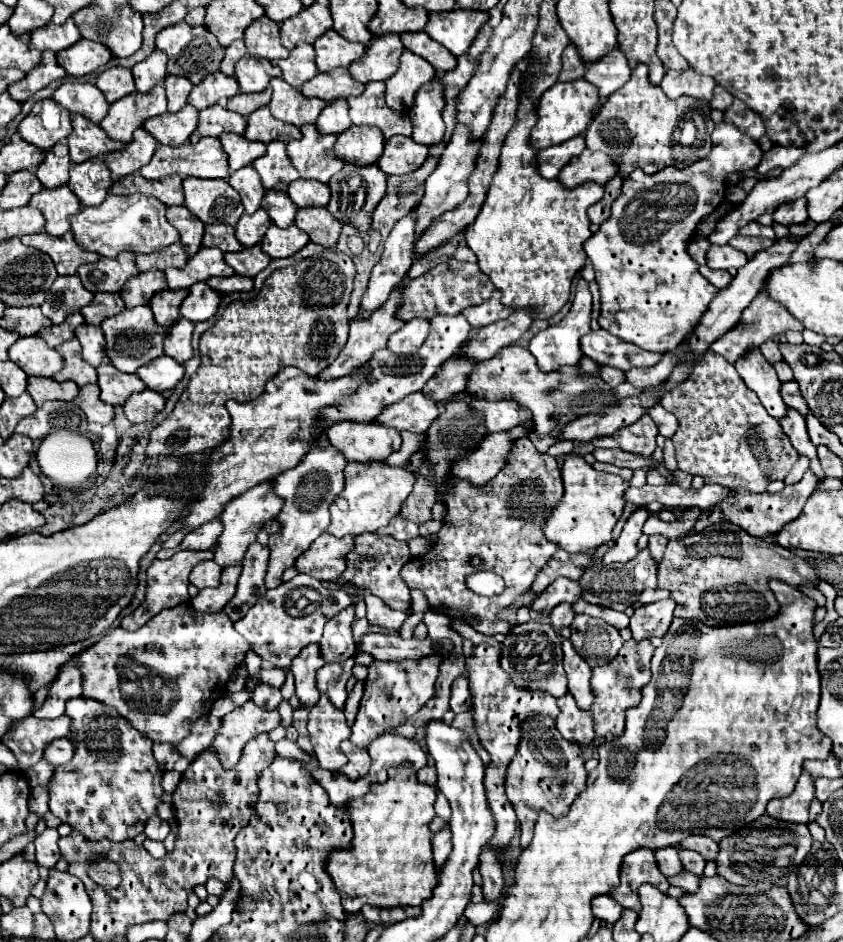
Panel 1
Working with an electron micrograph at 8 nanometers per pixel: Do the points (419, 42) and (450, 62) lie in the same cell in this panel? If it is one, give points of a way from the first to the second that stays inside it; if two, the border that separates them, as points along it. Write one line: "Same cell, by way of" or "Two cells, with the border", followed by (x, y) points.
Same cell, by way of (425, 52)

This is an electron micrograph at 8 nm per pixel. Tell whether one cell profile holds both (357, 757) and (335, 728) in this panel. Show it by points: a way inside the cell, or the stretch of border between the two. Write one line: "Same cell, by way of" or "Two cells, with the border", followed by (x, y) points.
Two cells, with the border (334, 773), (347, 764), (347, 756), (342, 752), (341, 743), (344, 740), (350, 739)

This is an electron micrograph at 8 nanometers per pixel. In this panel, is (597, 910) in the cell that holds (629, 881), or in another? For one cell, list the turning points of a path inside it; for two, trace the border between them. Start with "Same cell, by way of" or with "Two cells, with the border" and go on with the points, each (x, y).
Two cells, with the border (610, 895), (613, 899), (616, 899), (616, 902), (619, 902), (623, 906), (623, 909)

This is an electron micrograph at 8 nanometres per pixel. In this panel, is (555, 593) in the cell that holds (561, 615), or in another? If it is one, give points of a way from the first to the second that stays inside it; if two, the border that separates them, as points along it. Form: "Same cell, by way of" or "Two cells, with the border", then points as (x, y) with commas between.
Two cells, with the border (548, 620), (550, 614), (552, 613), (552, 610), (556, 608), (556, 606), (559, 606), (563, 603), (568, 603), (572, 605)

